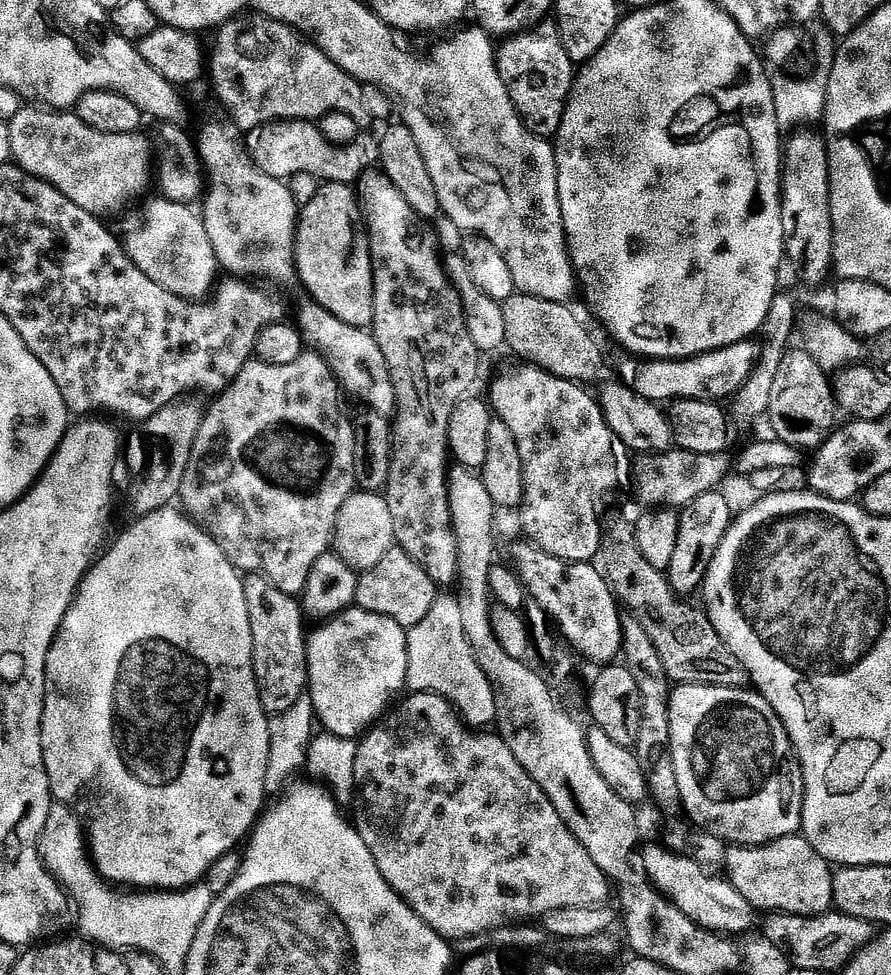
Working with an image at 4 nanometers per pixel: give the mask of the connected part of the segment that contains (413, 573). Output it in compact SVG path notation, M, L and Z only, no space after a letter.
M399 546L392 549L373 568L359 573L356 582L355 607L394 618L403 628L410 629L434 606L438 595L437 581L432 580L424 566Z

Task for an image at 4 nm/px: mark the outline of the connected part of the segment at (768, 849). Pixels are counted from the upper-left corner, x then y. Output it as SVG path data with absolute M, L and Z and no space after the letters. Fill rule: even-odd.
M781 835L755 845L733 845L724 859L727 879L753 909L816 916L831 909L834 898L833 871L803 835Z

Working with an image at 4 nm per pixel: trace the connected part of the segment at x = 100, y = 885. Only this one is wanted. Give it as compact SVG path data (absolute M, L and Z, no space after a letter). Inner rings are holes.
M59 802L48 809L48 816L42 821L38 832L38 856L45 868L60 881L61 888L70 897L74 912L80 915L80 928L87 939L113 950L135 950L147 954L151 948L164 944L164 932L176 924L176 912L180 912L180 894L172 890L134 890L138 892L115 892L113 885L96 871L86 847L86 832L76 821L71 807Z

